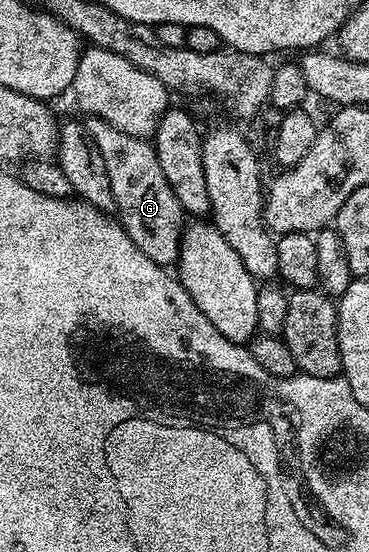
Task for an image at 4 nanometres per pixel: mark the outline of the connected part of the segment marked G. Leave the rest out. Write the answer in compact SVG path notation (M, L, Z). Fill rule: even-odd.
M89 118L84 125L99 154L103 154L103 166L107 166L107 174L111 177L111 190L115 194L116 215L121 227L131 242L151 258L151 262L162 266L176 265L181 255L183 213L179 198L175 198L175 190L171 190L159 167L159 158L152 143L148 139L125 134L105 120Z

